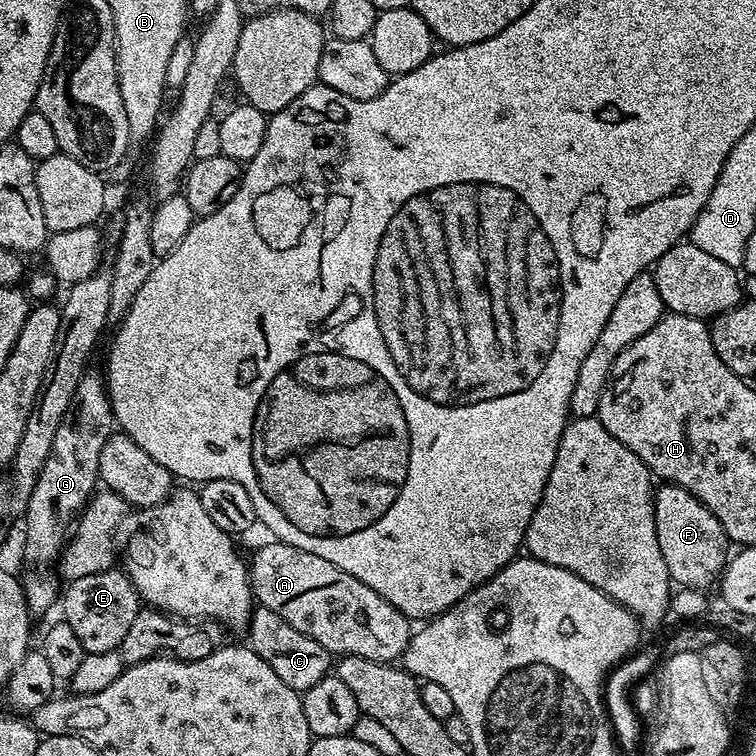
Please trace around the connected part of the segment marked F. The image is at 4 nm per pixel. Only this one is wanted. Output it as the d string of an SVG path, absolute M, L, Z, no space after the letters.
M661 483L654 495L658 546L662 550L662 558L666 558L666 570L673 581L680 588L708 590L711 584L713 587L719 581L730 556L730 541L718 518L714 518L714 514L710 514L710 510L706 510L706 506L694 498L694 494L676 484Z

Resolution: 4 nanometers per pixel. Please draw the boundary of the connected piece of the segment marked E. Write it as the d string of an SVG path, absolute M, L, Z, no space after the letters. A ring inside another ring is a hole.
M116 566L71 581L63 589L62 604L63 600L63 623L71 626L74 634L78 634L78 642L82 642L85 653L117 651L142 607L128 573Z

